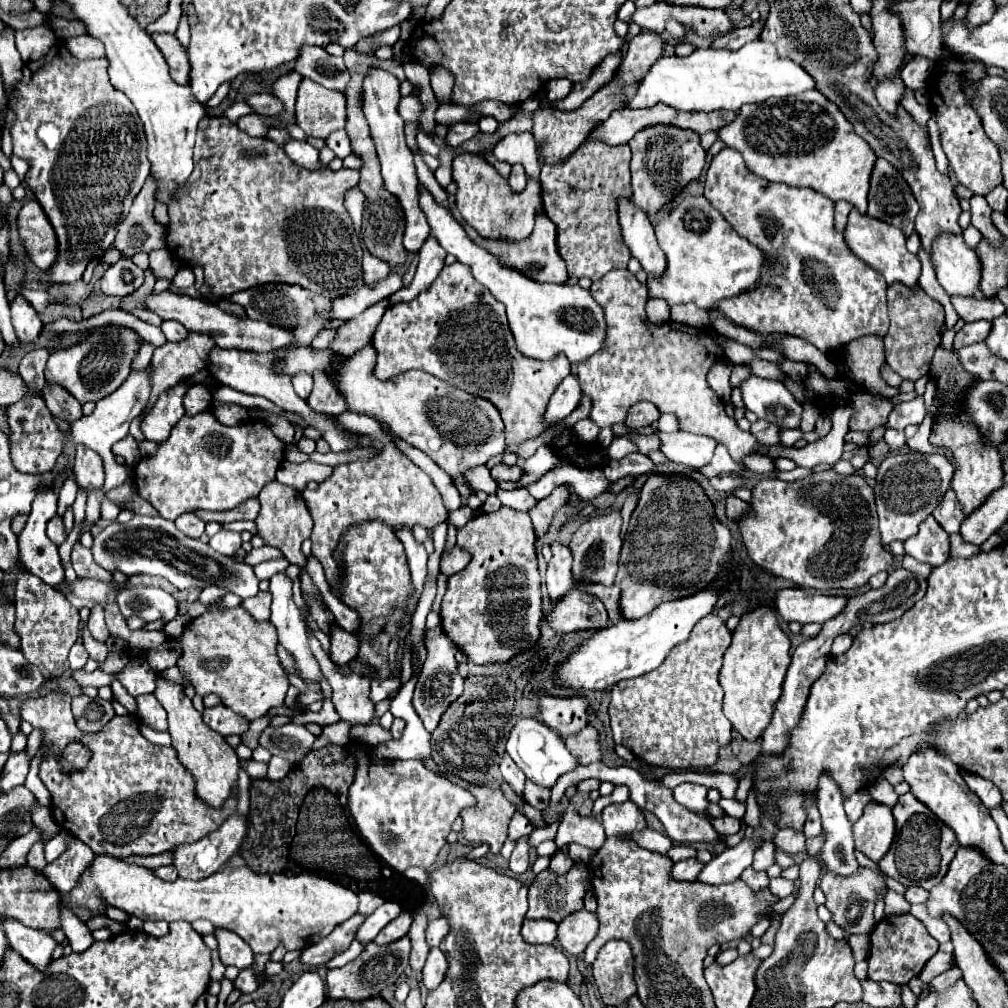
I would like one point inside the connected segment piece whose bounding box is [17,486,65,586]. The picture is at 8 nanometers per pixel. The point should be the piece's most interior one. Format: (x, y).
(38, 555)

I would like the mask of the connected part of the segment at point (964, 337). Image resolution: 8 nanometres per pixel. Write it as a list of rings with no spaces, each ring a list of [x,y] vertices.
[[[987,320],[965,324],[961,330],[957,330],[953,346],[955,348],[963,348],[963,346],[971,346],[975,342],[983,342],[989,332],[991,332],[991,324]]]

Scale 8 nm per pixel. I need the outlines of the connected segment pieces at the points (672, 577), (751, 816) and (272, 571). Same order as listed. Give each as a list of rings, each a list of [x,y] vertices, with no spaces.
[[[649,476],[639,502],[631,514],[631,522],[627,528],[627,538],[623,544],[623,552],[619,558],[619,570],[615,576],[615,584],[621,588],[621,614],[625,620],[637,620],[645,614],[653,612],[661,602],[685,598],[709,586],[709,582],[717,580],[723,568],[731,562],[731,532],[719,524],[713,512],[711,500],[705,496],[703,488],[685,476]]]
[[[751,788],[747,797],[747,808],[743,816],[744,823],[754,829],[759,829],[760,825],[760,812],[757,805],[757,797],[755,796],[755,788]]]
[[[281,558],[281,560],[277,560],[277,564],[275,564],[275,560],[261,562],[261,564],[257,564],[253,570],[255,570],[255,576],[257,576],[259,580],[263,580],[263,578],[269,580],[271,576],[275,576],[275,574],[287,570],[287,566],[289,566],[289,562],[287,562],[285,558]]]

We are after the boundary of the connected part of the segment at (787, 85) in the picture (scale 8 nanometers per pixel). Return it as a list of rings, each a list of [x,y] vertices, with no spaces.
[[[753,40],[739,50],[697,48],[691,56],[663,56],[645,74],[635,98],[627,108],[649,108],[657,102],[673,106],[675,110],[739,110],[743,104],[765,102],[767,98],[785,98],[813,90],[813,78],[789,58],[781,58],[777,48],[763,40]]]

